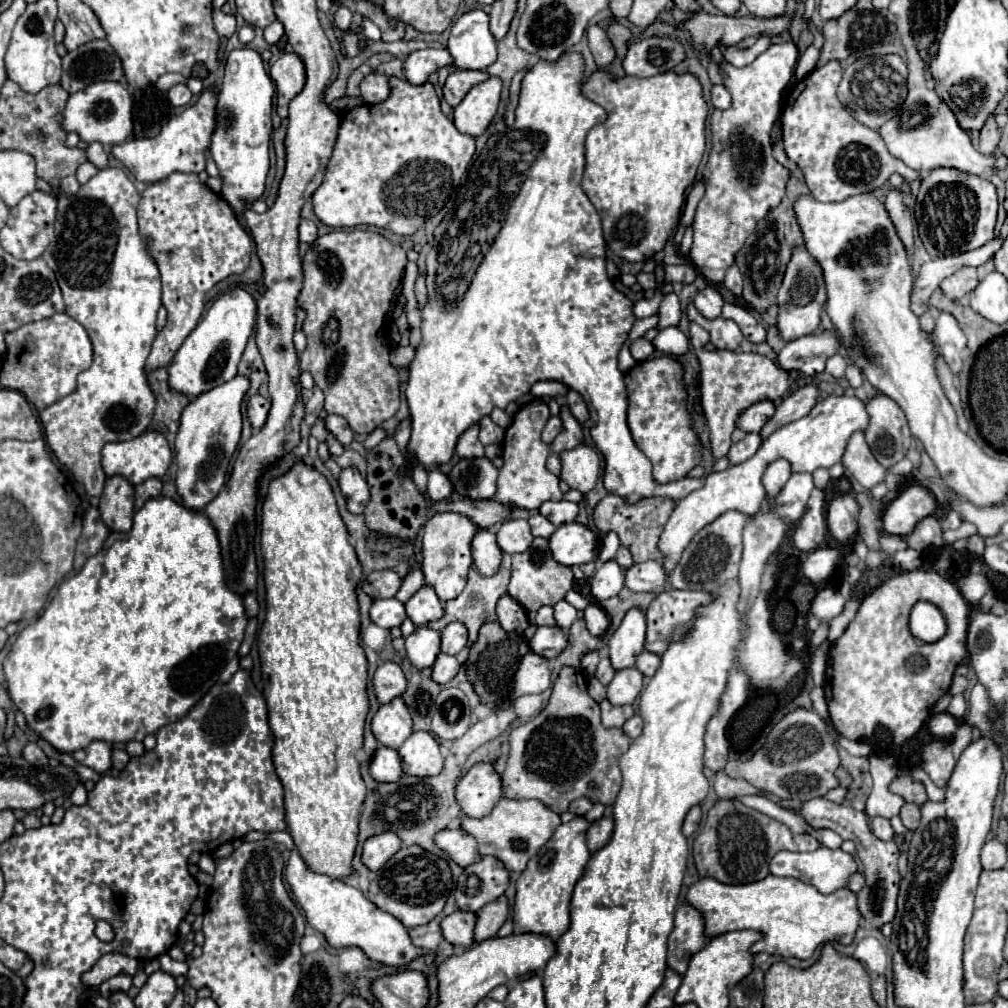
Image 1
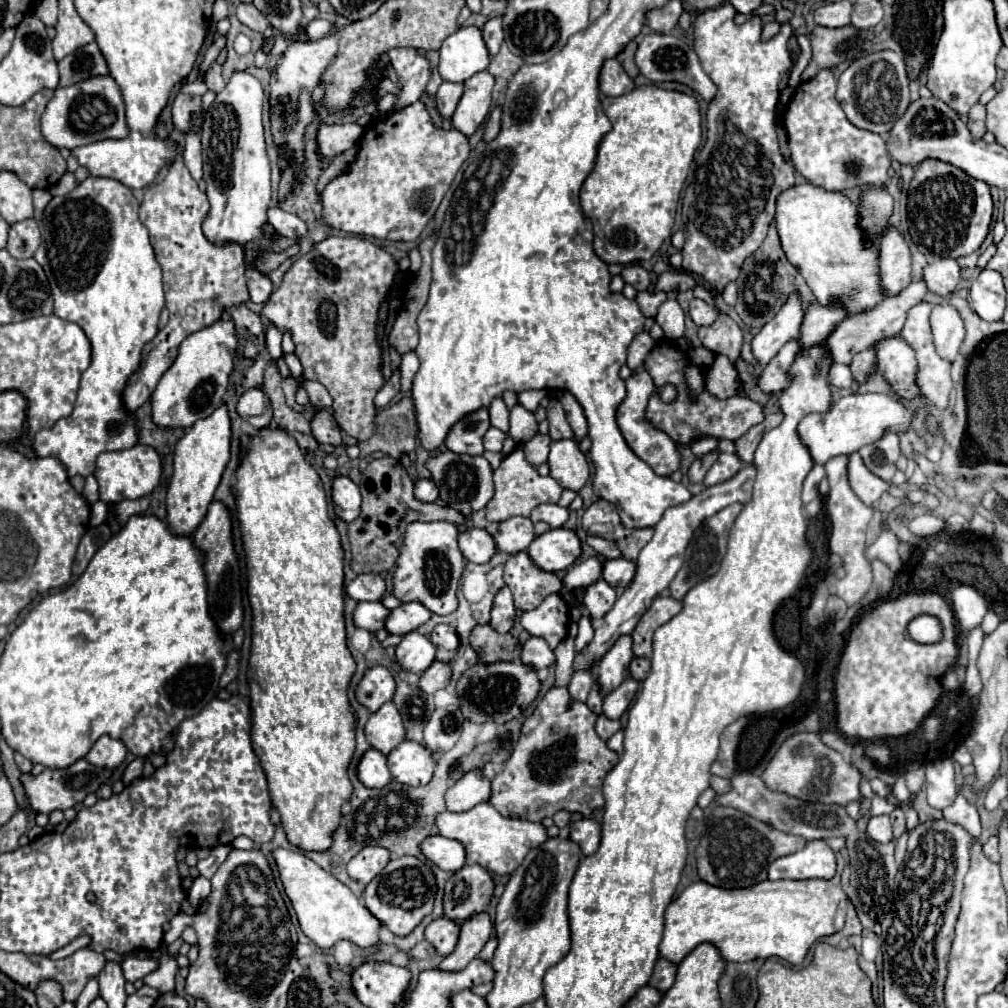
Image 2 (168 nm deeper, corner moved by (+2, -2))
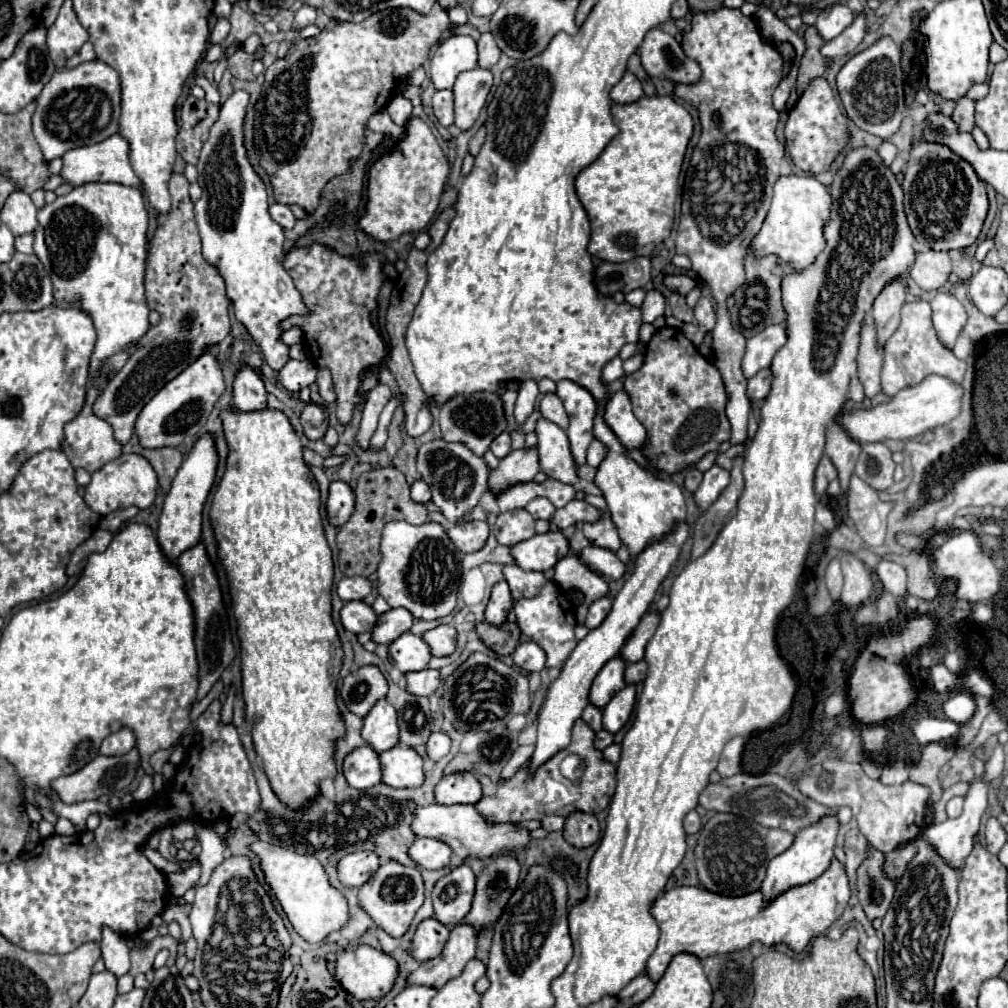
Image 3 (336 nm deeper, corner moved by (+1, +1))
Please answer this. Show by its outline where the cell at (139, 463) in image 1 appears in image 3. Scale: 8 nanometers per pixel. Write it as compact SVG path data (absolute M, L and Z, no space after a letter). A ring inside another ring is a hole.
M134 453L120 455L118 459L106 463L100 471L92 475L92 481L84 489L84 501L98 515L108 515L112 511L126 509L132 505L138 509L146 509L156 499L156 487L158 487L156 473L142 455L134 455Z

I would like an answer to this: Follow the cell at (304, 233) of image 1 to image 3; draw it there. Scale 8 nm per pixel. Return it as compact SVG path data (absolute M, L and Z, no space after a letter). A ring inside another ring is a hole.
M274 203L274 205L270 205L268 213L270 213L270 217L272 217L276 223L280 223L284 229L292 229L294 223L296 223L296 217L292 215L292 211L290 211L288 205Z

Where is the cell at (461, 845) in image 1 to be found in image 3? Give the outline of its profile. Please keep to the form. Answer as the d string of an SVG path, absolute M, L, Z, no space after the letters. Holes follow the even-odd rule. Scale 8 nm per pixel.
M416 839L408 855L422 869L442 869L450 865L452 849L438 839Z

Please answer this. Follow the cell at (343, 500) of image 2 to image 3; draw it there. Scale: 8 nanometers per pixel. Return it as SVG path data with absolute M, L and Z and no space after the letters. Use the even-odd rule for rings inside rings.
M332 481L330 493L326 501L326 513L328 521L334 527L342 527L354 511L354 491L344 481Z

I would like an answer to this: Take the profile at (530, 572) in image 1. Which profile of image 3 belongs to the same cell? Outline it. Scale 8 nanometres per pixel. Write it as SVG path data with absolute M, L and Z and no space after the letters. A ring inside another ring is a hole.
M516 563L504 567L504 579L506 579L514 599L534 597L540 591L540 587L546 583L546 577L542 573L524 571Z

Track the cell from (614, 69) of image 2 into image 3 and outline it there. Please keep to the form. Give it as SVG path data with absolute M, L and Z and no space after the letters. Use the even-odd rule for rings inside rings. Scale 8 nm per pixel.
M626 71L622 81L612 89L610 97L614 103L634 103L642 97L642 85L632 73Z

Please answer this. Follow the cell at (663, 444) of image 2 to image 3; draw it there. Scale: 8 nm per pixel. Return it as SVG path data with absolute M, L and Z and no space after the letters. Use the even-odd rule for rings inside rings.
M616 391L608 399L604 407L604 421L626 449L642 449L646 441L646 429L634 417L630 397L624 391Z

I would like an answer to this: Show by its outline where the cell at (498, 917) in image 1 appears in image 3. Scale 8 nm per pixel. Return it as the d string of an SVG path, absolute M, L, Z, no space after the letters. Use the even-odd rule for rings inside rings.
M458 925L458 927L452 929L450 939L448 939L448 943L444 945L442 953L440 953L438 957L430 959L430 961L420 963L420 967L414 969L414 971L408 975L406 981L408 981L408 985L426 985L426 987L440 989L448 979L458 977L458 975L464 971L466 963L474 957L474 953L476 953L476 931L474 931L470 925Z

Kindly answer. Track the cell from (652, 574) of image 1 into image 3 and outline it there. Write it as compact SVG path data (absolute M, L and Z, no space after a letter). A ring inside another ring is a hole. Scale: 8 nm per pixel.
M588 545L582 549L580 553L580 561L592 569L594 573L606 577L606 579L620 579L626 571L626 565L616 557L614 551L596 547L596 545Z

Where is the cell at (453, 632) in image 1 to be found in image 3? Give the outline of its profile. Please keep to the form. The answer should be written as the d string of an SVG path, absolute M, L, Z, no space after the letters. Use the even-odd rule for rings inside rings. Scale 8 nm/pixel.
M438 625L432 631L426 631L422 639L428 643L434 657L446 657L456 651L456 629L452 625Z

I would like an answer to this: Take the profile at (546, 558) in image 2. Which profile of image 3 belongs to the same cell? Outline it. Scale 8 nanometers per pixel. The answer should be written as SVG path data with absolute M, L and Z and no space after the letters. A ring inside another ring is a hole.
M548 531L544 535L534 535L524 543L516 543L516 547L510 547L510 555L524 571L546 571L566 557L568 547L570 543L560 531Z

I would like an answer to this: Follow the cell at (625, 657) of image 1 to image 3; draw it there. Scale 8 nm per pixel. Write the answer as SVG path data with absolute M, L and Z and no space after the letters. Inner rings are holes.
M614 657L600 669L600 673L596 675L596 679L592 683L590 695L588 695L588 701L594 707L604 709L608 705L608 699L612 699L612 695L616 695L616 691L620 691L626 685L624 667L626 667L626 663L620 657Z

